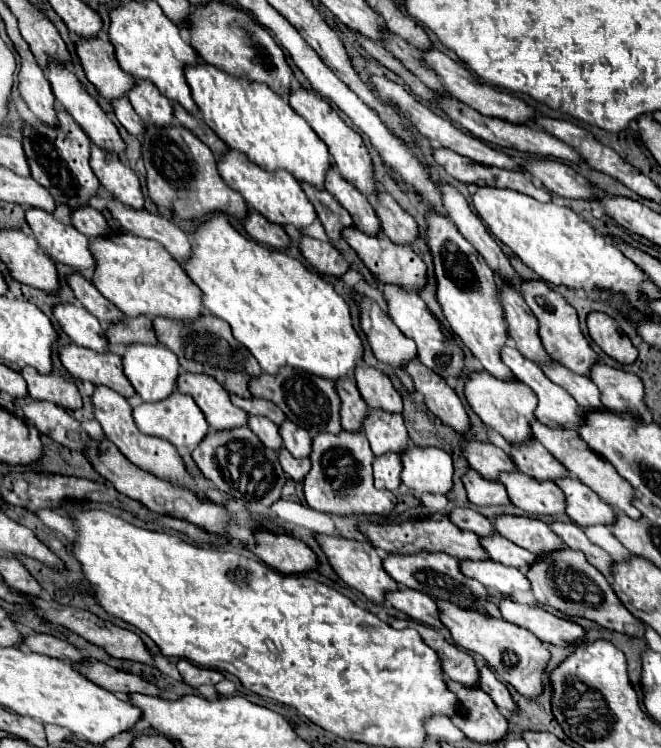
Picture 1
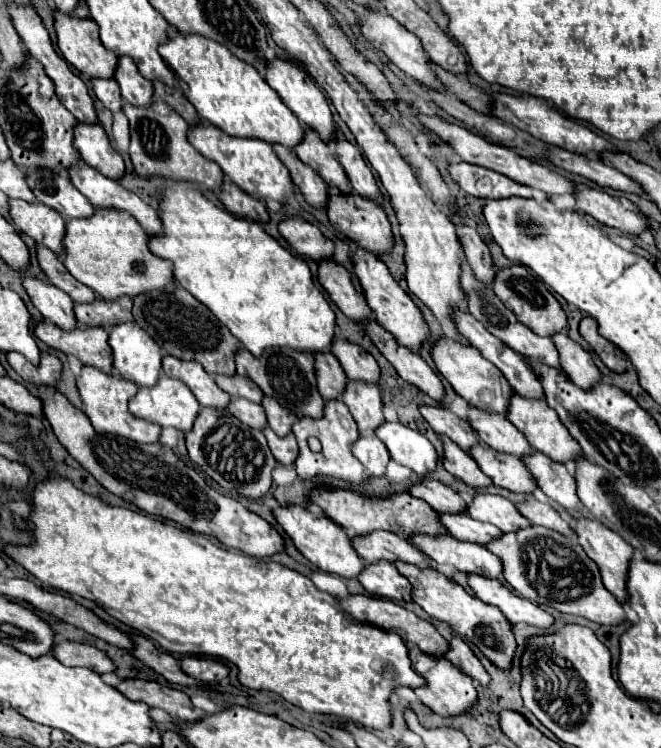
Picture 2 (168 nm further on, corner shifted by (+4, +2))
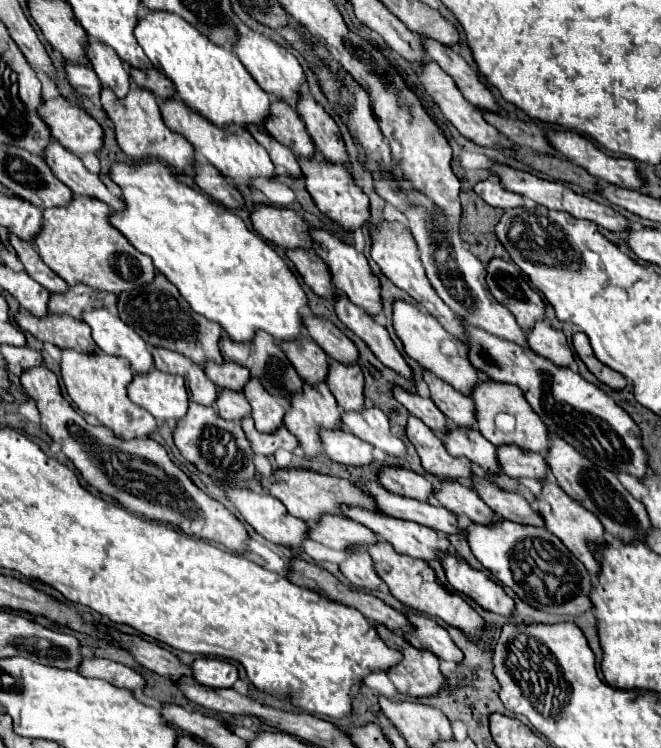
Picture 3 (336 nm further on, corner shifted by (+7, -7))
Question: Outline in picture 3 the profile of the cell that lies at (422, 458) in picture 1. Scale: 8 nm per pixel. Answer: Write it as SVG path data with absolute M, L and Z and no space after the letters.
M364 406L360 412L342 412L342 428L382 448L386 454L402 456L406 452L404 442L390 432L388 416L378 406Z

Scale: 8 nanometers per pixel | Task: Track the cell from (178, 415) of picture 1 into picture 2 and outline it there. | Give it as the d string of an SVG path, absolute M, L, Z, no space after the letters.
M161 375L155 387L143 387L137 391L129 401L129 411L149 423L187 433L191 431L201 407L187 385Z

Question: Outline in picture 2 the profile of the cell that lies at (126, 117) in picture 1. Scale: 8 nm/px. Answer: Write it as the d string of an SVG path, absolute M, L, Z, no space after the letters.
M93 79L93 91L97 99L113 113L119 113L123 109L123 99L119 95L119 85L115 79Z

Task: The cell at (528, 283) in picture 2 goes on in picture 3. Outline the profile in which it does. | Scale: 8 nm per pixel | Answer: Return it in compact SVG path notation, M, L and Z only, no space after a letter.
M492 258L488 262L486 282L492 296L514 314L524 332L528 332L536 320L544 318L546 306L540 294L530 286L528 278L514 262Z

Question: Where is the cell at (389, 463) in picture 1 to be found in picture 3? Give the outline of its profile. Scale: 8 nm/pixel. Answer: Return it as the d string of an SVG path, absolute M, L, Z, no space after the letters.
M342 428L338 430L320 430L322 440L322 452L334 462L342 464L370 464L374 460L372 446L358 436L352 436L352 432L346 432Z

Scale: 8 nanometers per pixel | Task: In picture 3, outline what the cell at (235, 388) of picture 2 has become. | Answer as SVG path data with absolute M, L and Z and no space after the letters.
M212 360L208 364L204 364L206 376L220 388L230 388L236 392L242 392L244 384L250 378L248 368L232 362L232 360L222 360L220 364L212 364Z

